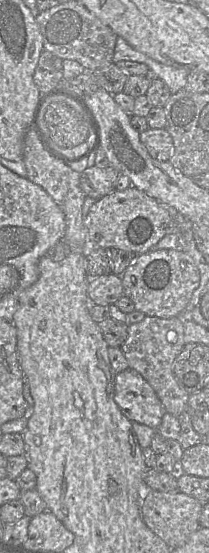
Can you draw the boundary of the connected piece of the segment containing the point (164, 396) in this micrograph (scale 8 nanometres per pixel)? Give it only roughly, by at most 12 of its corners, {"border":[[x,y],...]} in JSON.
{"border":[[145,316],[120,347],[165,412],[187,413],[190,396],[173,362],[183,319]]}

